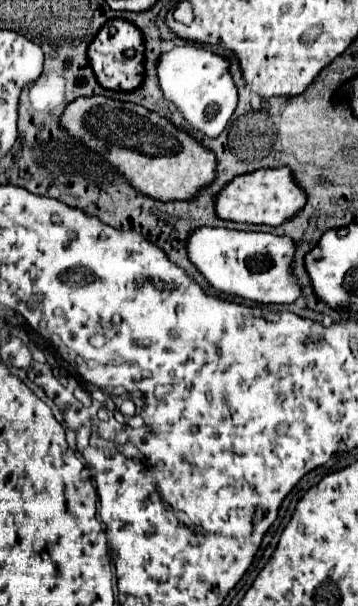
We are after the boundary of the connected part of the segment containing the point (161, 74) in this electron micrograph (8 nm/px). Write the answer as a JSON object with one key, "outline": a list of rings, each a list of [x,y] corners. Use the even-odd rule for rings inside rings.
{"outline":[[[176,46],[164,52],[158,62],[158,78],[164,96],[174,102],[184,118],[206,136],[218,136],[238,104],[238,90],[230,74],[230,62],[200,46]]]}

